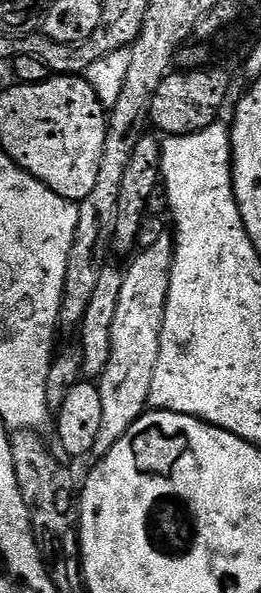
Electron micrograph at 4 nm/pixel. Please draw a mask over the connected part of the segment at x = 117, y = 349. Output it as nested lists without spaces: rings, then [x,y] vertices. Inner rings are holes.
[[[167,232],[159,236],[159,241],[151,244],[151,248],[140,248],[128,259],[129,267],[123,270],[123,289],[119,296],[119,305],[115,312],[115,320],[111,323],[111,360],[107,360],[107,368],[100,376],[101,399],[103,400],[102,428],[95,438],[91,456],[100,460],[119,442],[131,424],[142,416],[149,406],[151,379],[155,377],[155,364],[159,364],[159,348],[163,336],[163,320],[167,312],[167,292],[171,288],[171,268],[175,256],[175,238]]]

